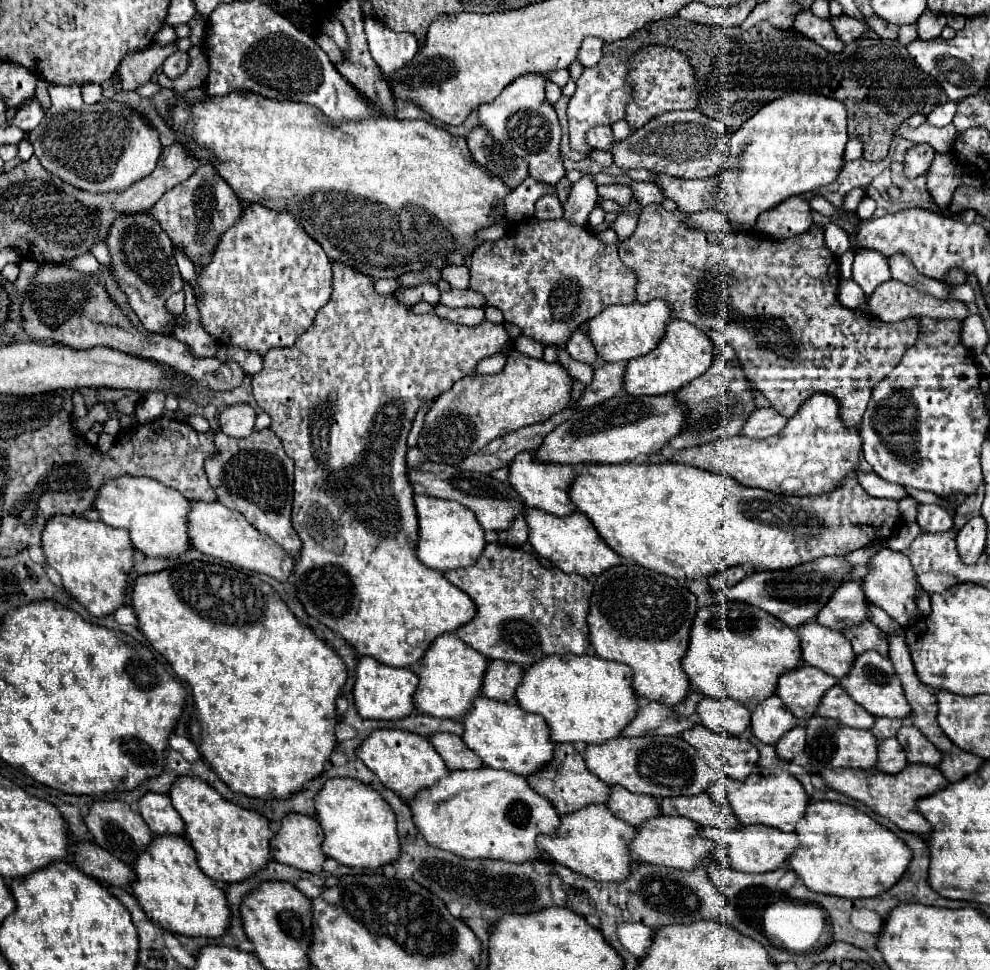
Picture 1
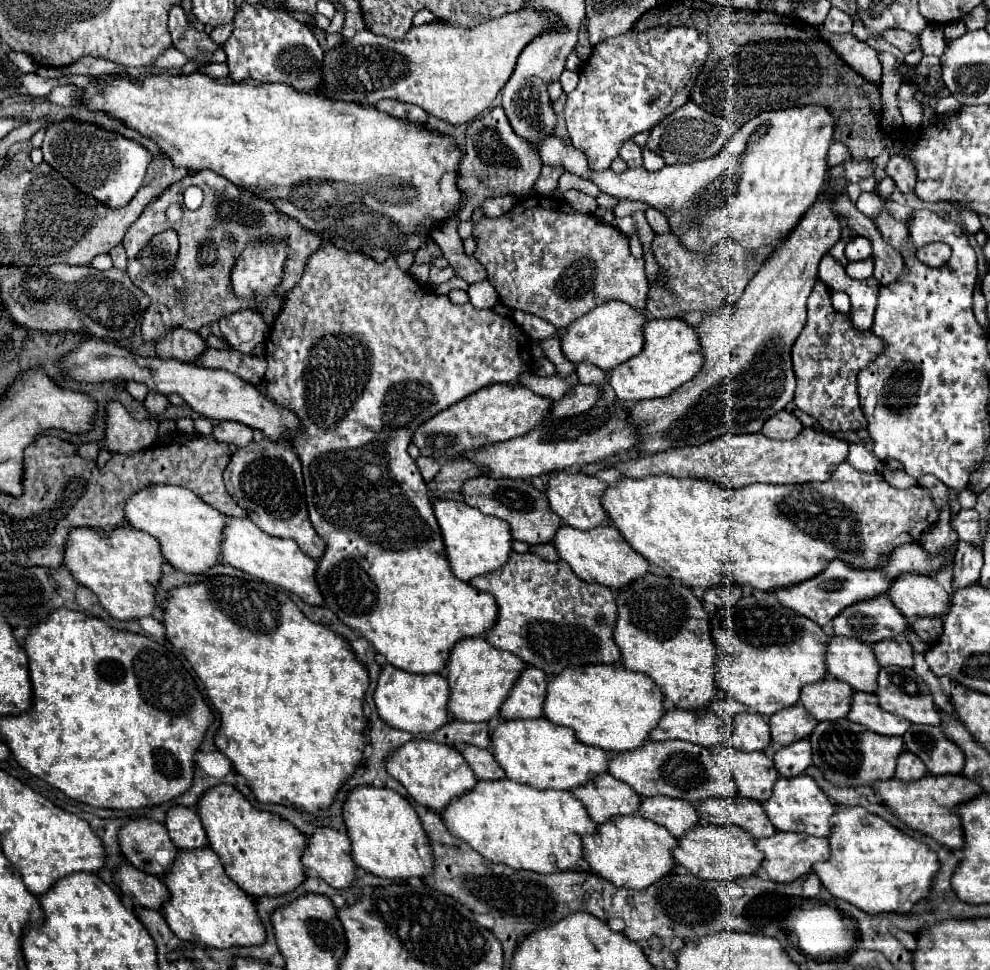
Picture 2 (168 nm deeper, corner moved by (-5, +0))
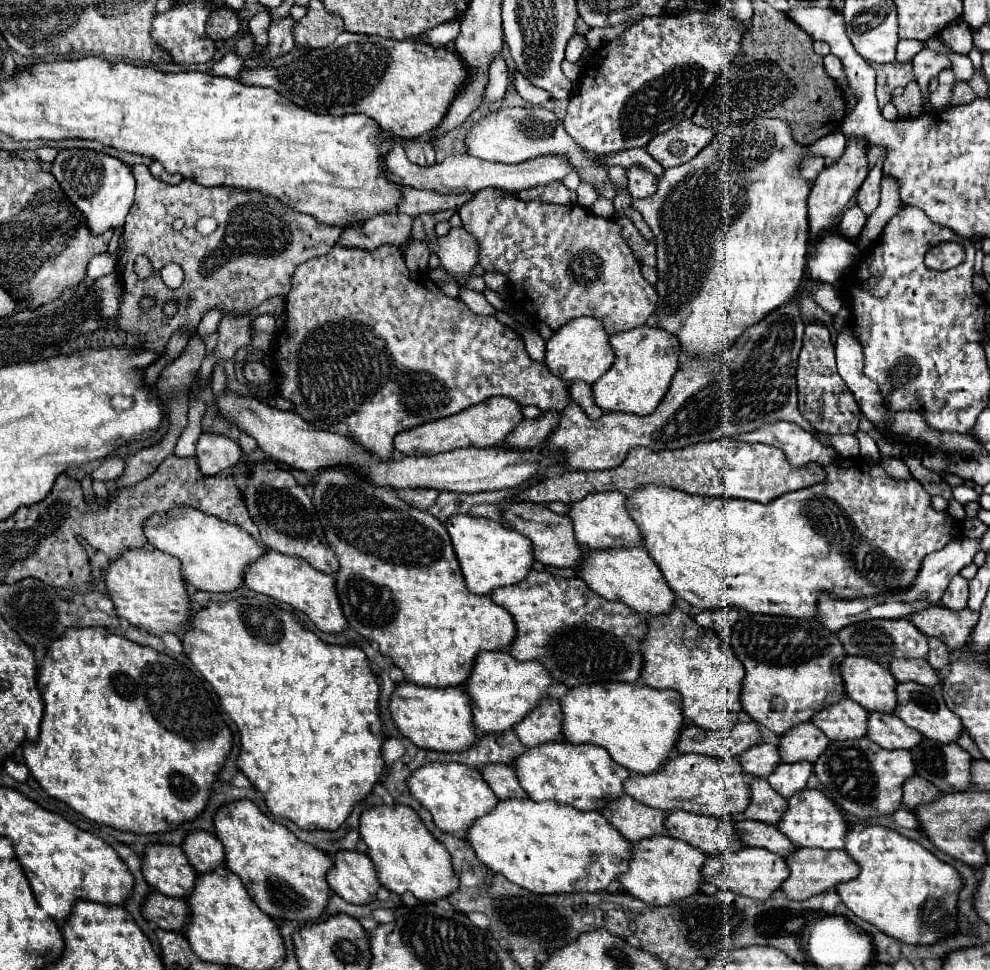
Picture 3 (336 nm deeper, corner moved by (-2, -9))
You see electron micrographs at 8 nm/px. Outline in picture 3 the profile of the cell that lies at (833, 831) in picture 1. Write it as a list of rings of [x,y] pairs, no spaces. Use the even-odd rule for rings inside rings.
[[[879,825],[849,831],[845,835],[845,851],[849,857],[853,857],[853,861],[857,861],[859,875],[853,881],[837,885],[835,891],[841,897],[841,903],[849,907],[857,917],[875,925],[885,935],[913,945],[929,945],[957,931],[957,893],[963,887],[963,881],[951,865],[939,861],[919,843]]]

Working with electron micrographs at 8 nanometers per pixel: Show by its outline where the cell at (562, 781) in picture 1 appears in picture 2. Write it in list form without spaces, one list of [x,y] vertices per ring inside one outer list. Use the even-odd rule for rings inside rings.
[[[600,774],[592,786],[580,786],[572,794],[586,806],[596,824],[614,816],[638,816],[642,798],[624,782],[610,774]]]

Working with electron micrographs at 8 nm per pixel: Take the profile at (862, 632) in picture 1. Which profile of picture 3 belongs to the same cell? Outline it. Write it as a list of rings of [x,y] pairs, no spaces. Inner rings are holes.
[[[909,659],[909,661],[893,661],[889,665],[889,671],[897,681],[915,681],[921,685],[937,685],[937,673],[935,669],[927,663],[927,659]]]

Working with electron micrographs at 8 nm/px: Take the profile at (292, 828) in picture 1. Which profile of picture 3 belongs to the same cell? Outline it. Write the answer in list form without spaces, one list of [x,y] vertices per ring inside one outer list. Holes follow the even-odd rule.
[[[337,851],[335,865],[327,873],[327,883],[335,895],[355,905],[371,903],[381,887],[373,861],[359,851]]]

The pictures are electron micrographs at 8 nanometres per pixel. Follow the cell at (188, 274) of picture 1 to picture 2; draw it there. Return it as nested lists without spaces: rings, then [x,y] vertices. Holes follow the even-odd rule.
[[[250,308],[234,312],[232,316],[224,316],[218,324],[226,342],[242,354],[250,354],[258,344],[266,340],[270,332],[270,326],[262,318],[262,314]]]

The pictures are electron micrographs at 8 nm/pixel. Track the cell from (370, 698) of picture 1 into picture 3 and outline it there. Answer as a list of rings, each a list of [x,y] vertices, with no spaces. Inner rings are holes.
[[[403,681],[391,693],[389,713],[399,733],[421,749],[463,751],[477,741],[475,739],[477,733],[471,723],[469,697],[461,687],[433,689],[433,687],[417,687],[413,683]]]

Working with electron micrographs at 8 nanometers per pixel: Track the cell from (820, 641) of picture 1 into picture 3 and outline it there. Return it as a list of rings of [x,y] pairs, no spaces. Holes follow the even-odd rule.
[[[845,657],[839,673],[849,699],[861,703],[867,711],[893,713],[897,681],[885,667],[865,657]]]

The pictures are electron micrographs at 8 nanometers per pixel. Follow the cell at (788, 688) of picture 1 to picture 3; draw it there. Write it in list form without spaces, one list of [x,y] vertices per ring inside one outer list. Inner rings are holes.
[[[841,699],[835,705],[817,711],[813,715],[813,723],[825,731],[829,739],[843,741],[843,739],[859,739],[867,733],[867,717],[869,711],[865,711],[857,701],[853,699]]]

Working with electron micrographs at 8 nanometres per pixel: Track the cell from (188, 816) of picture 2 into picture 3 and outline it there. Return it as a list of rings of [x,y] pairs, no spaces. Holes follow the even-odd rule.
[[[189,831],[181,849],[197,873],[207,873],[223,865],[223,845],[209,831]]]

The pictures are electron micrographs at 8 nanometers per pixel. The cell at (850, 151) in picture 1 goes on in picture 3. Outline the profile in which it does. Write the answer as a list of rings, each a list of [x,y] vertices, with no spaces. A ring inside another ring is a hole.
[[[809,157],[801,163],[801,173],[807,181],[815,181],[815,177],[823,171],[825,167],[825,161],[821,157]]]

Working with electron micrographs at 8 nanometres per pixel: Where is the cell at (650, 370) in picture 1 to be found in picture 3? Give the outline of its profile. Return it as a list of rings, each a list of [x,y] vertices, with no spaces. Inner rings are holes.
[[[637,327],[631,331],[623,331],[611,335],[609,343],[615,349],[615,365],[593,383],[595,403],[603,411],[625,411],[625,413],[639,413],[649,415],[665,397],[665,389],[669,389],[669,381],[673,381],[673,373],[677,371],[681,345],[675,335],[665,333],[663,329],[653,327]]]

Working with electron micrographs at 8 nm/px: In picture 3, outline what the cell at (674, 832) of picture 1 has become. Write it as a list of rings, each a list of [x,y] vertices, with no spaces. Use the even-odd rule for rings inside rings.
[[[743,847],[737,853],[707,855],[701,873],[703,873],[705,883],[713,883],[719,889],[729,889],[737,895],[751,897],[751,899],[767,899],[787,879],[789,869],[787,869],[785,861],[779,855],[775,855],[767,849]]]

